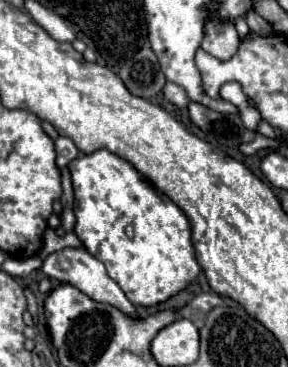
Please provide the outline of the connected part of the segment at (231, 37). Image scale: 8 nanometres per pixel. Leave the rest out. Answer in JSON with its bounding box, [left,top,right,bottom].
[201,17,239,61]

